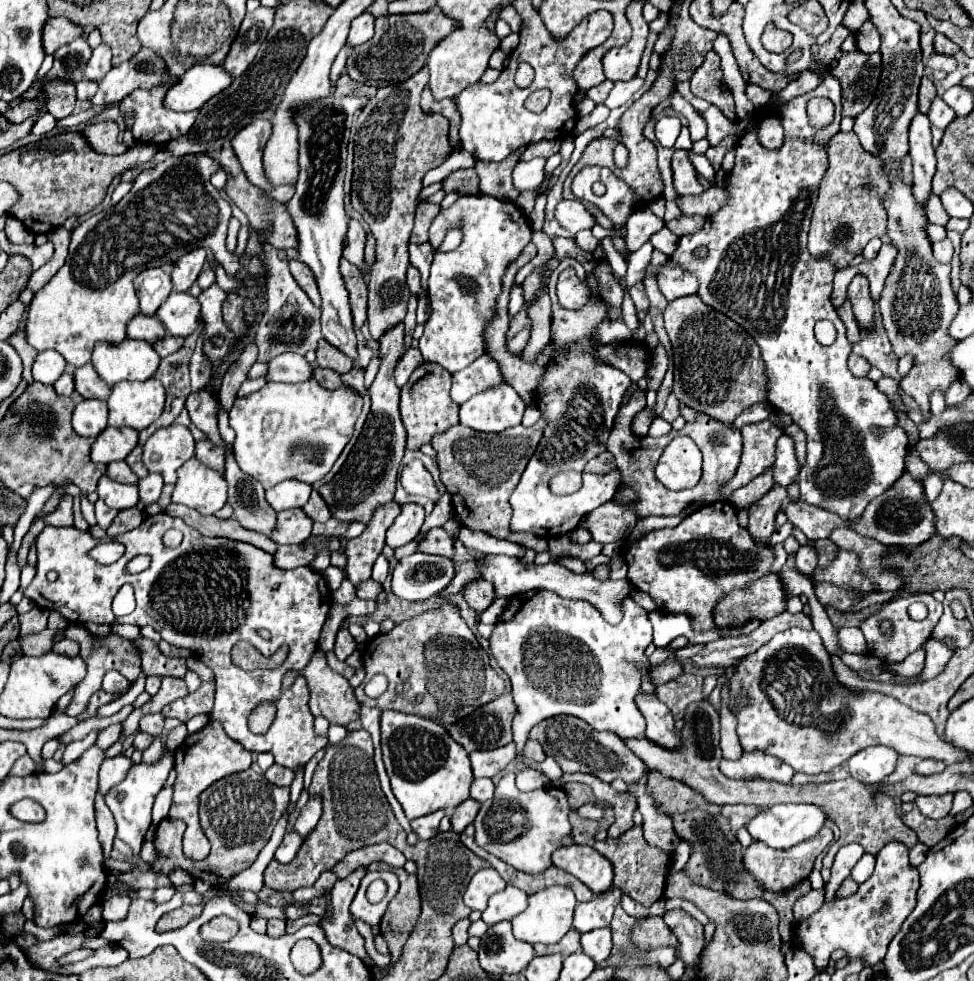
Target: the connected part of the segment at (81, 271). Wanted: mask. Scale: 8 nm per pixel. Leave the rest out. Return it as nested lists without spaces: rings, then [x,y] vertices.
[[[208,153],[170,157],[154,169],[138,173],[130,193],[120,199],[120,203],[82,221],[72,231],[70,253],[64,267],[34,295],[30,303],[30,315],[26,321],[28,343],[38,351],[58,351],[72,367],[78,369],[80,365],[90,363],[90,355],[96,343],[120,343],[126,339],[126,325],[138,313],[134,279],[144,269],[162,267],[164,263],[172,263],[196,247],[204,247],[214,253],[216,261],[224,265],[228,275],[236,275],[236,271],[240,269],[238,257],[234,257],[224,245],[232,211],[228,201],[224,201],[220,191],[210,183],[212,173],[216,173],[218,169],[220,163],[208,157]]]

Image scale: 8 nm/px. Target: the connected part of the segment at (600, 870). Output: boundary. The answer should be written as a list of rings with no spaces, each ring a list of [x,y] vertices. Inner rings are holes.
[[[570,845],[560,847],[552,855],[552,863],[558,869],[564,869],[578,877],[592,893],[606,893],[612,887],[614,869],[608,859],[596,853],[594,847],[588,845]]]

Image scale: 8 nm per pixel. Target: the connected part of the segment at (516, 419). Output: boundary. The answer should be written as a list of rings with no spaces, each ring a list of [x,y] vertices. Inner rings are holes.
[[[498,385],[464,405],[460,405],[460,423],[484,433],[500,433],[522,421],[526,401],[510,387]]]

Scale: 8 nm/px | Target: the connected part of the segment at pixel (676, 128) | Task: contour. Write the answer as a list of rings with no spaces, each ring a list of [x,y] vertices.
[[[662,117],[656,121],[656,139],[664,147],[674,147],[674,141],[680,135],[680,119],[678,117]]]

